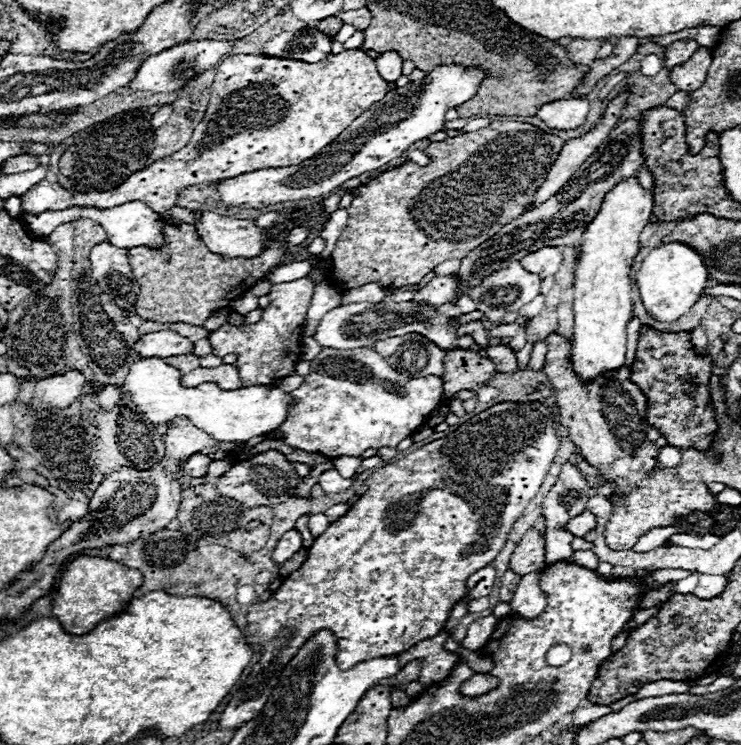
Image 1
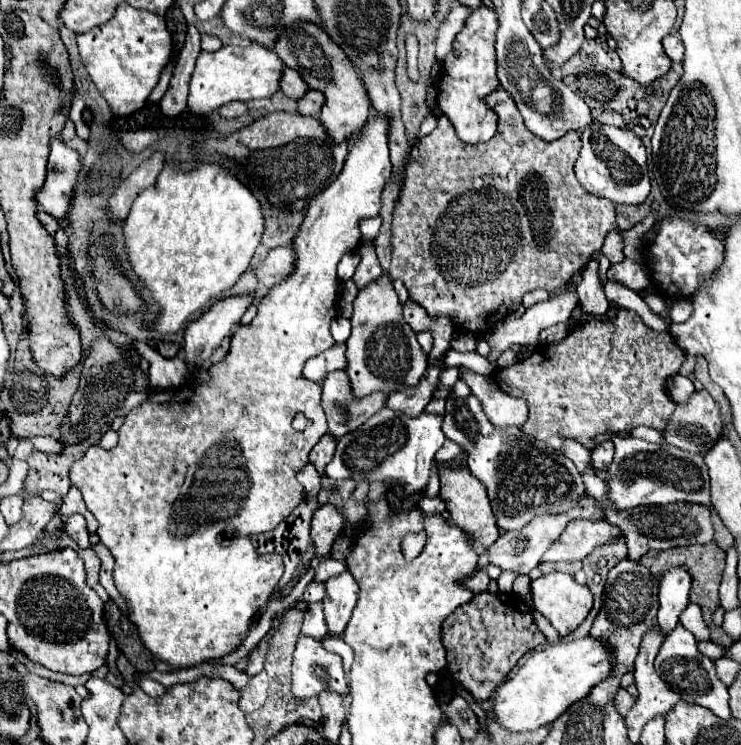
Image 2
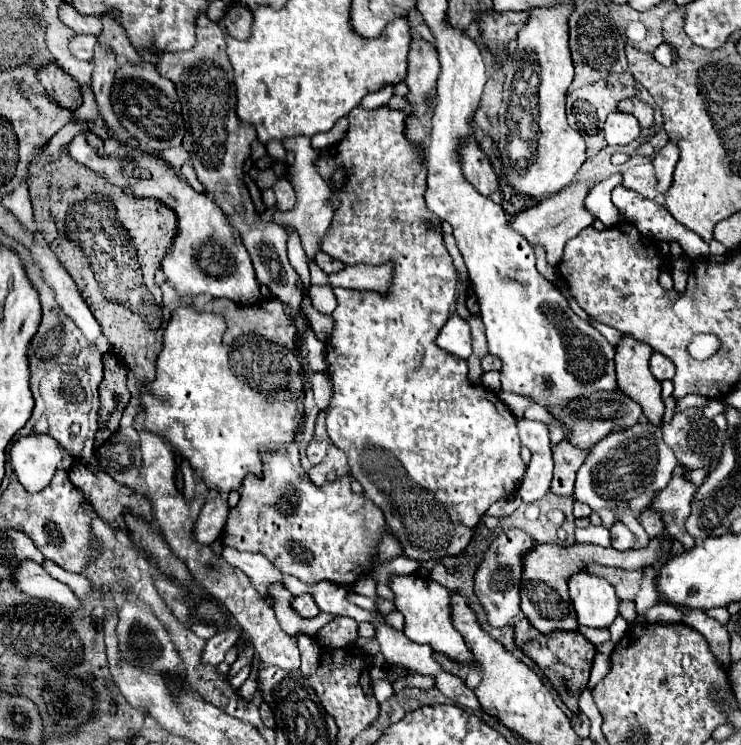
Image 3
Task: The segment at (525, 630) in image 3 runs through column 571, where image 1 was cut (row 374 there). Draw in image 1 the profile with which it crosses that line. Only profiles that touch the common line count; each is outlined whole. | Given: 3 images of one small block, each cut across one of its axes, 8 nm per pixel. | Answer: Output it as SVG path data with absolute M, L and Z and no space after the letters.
M642 326L636 360L630 368L634 384L646 394L648 408L646 420L654 426L670 446L698 448L710 446L716 430L714 410L708 406L708 380L710 380L710 356L700 356L692 346L690 332L658 332L650 326Z

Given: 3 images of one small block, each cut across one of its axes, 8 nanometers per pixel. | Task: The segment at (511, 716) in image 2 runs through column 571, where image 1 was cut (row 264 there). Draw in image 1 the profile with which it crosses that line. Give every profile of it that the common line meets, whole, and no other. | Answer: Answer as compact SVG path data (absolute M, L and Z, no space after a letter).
M670 242L654 248L642 262L636 274L640 288L640 298L646 310L658 320L678 320L684 316L708 288L708 268L704 266L700 254L682 242Z

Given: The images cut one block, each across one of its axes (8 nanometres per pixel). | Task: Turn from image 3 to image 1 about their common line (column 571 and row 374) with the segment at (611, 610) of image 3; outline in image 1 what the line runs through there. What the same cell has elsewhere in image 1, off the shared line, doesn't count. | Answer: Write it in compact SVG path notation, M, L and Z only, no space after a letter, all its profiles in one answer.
M636 176L616 184L602 202L598 216L588 224L580 242L580 258L574 268L574 336L572 364L582 380L624 364L626 322L632 316L630 268L638 254L638 236L650 222L652 192L644 190Z

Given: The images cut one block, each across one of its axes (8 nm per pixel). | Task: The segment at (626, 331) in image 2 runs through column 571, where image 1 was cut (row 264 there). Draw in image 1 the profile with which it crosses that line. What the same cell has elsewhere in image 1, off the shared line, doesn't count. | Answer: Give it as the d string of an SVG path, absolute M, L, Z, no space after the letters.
M492 122L488 128L446 138L444 142L432 142L424 150L432 158L430 166L422 168L414 162L406 162L352 190L354 200L346 208L348 226L342 230L330 256L332 284L340 290L358 288L368 282L378 282L384 288L402 288L418 284L422 276L444 260L464 258L504 224L524 210L530 210L530 200L542 186L542 180L546 180L546 172L550 172L562 146L562 138L524 122Z

